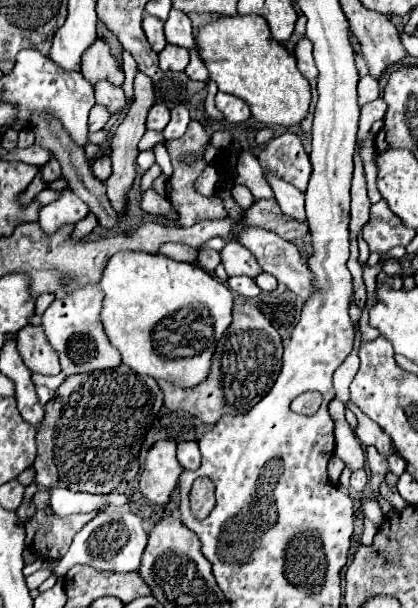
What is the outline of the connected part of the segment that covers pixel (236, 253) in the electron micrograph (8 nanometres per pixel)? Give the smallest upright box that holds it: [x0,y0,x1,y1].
[221,242,263,278]

